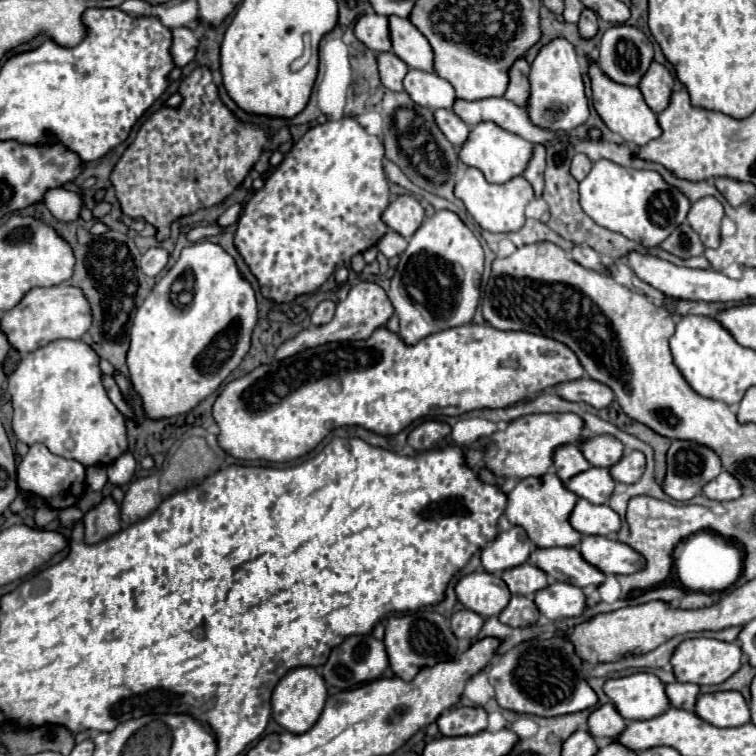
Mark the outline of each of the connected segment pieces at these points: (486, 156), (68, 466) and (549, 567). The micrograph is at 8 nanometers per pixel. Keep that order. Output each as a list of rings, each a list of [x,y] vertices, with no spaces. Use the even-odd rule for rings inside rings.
[[[479,122],[477,126],[473,126],[469,130],[467,142],[463,142],[459,158],[463,164],[479,168],[483,172],[483,176],[487,178],[487,182],[491,184],[503,184],[519,174],[523,174],[529,158],[533,152],[533,144],[527,142],[525,138],[519,138],[517,134],[511,134],[499,126],[495,126],[493,122]]]
[[[31,444],[27,456],[23,456],[21,464],[17,466],[17,484],[25,492],[33,492],[45,500],[49,500],[51,508],[69,508],[75,506],[79,496],[85,490],[85,468],[77,460],[67,460],[55,456],[43,444]]]
[[[555,546],[551,550],[535,548],[529,560],[533,562],[533,566],[539,566],[547,576],[559,582],[569,582],[579,588],[599,586],[605,580],[605,574],[587,564],[575,546]]]

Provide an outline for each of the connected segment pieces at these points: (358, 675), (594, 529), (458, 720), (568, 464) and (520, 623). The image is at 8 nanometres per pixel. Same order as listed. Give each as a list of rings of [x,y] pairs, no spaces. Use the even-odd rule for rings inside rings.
[[[367,634],[345,638],[335,646],[321,672],[327,684],[339,690],[349,690],[361,682],[379,678],[387,666],[389,660],[383,642]]]
[[[579,498],[571,512],[571,526],[579,530],[579,534],[609,536],[621,528],[621,520],[607,504],[591,504]]]
[[[455,706],[437,718],[437,726],[443,736],[477,734],[487,728],[487,712],[483,708]]]
[[[575,444],[559,446],[553,452],[553,470],[559,474],[563,482],[567,482],[571,476],[587,470],[591,464],[585,460],[581,450]]]
[[[511,596],[509,604],[501,610],[501,614],[497,618],[499,618],[499,622],[503,622],[511,628],[527,628],[539,620],[539,610],[531,598]]]

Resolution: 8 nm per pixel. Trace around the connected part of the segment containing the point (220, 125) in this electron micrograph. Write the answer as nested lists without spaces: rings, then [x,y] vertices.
[[[195,68],[187,78],[181,80],[179,92],[183,96],[181,106],[161,108],[151,118],[147,118],[111,172],[111,184],[115,188],[123,214],[129,214],[131,218],[143,218],[155,226],[157,240],[169,238],[171,224],[177,218],[195,214],[201,208],[211,208],[225,200],[259,160],[259,154],[267,140],[265,128],[243,124],[233,118],[231,110],[221,102],[217,94],[217,86],[211,80],[209,68]]]

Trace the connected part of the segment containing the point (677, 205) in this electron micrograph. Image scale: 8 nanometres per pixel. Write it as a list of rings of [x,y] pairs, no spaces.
[[[609,160],[595,162],[591,172],[579,182],[579,204],[599,226],[623,234],[649,250],[659,248],[659,244],[685,220],[691,208],[687,196],[665,184],[657,172],[623,168]]]

